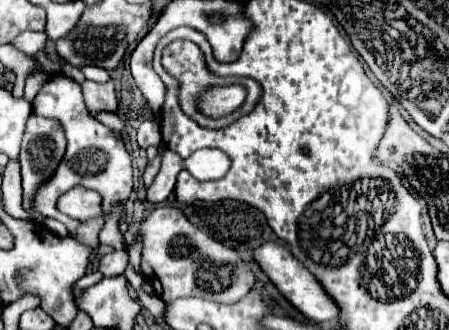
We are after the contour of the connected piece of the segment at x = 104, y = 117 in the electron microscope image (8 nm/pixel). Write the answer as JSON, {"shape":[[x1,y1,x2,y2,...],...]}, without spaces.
{"shape":[[97,114,95,118,99,118,99,122,103,122,107,128,119,132,121,136,125,134,125,122,121,120,121,116,117,116,117,114]]}

